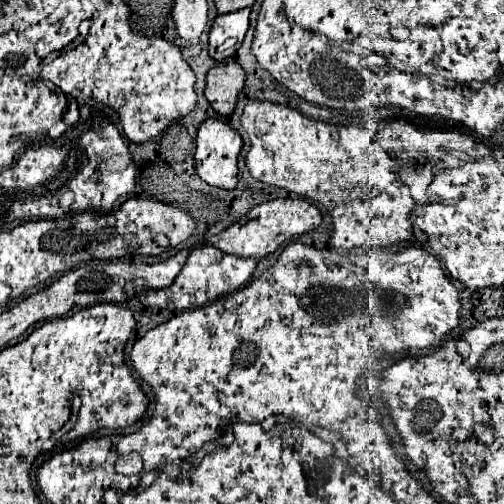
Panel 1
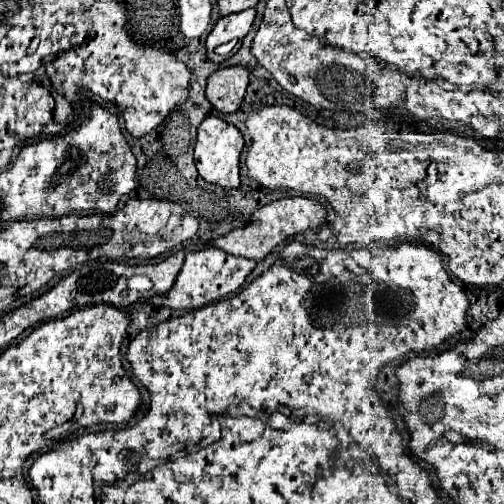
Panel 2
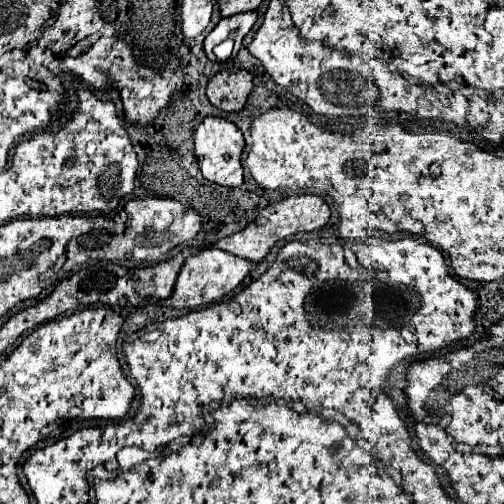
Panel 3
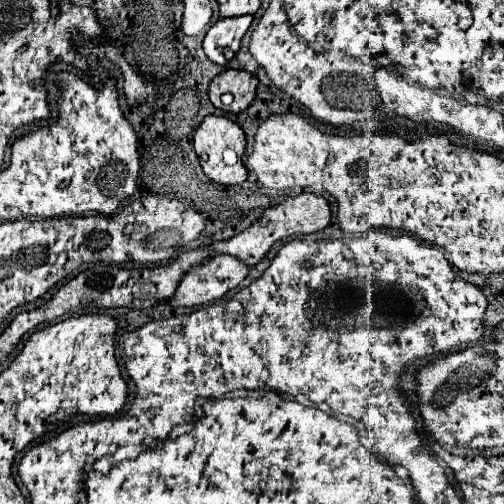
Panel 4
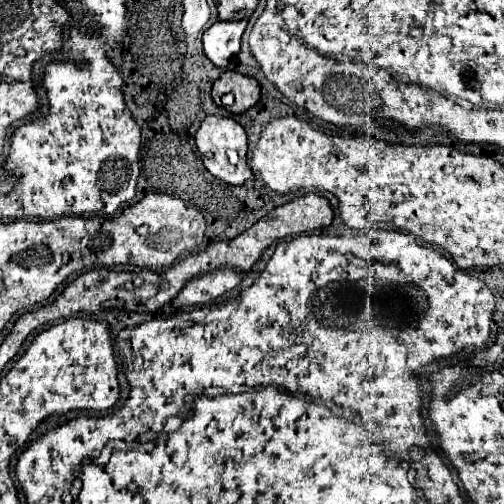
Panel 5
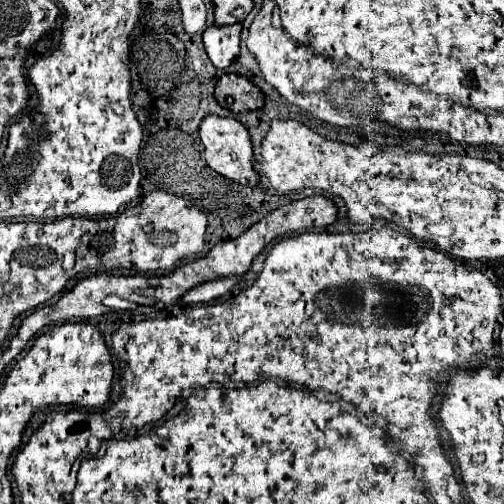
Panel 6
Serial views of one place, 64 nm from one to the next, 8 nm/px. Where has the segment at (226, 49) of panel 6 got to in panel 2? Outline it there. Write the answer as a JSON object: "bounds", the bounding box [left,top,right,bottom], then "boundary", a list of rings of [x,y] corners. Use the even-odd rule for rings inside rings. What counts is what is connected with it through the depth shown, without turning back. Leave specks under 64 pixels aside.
{"bounds":[206,10,256,62],"boundary":[[[244,10],[244,12],[238,12],[238,14],[228,14],[228,16],[222,16],[218,20],[218,24],[214,26],[214,30],[208,34],[206,38],[206,50],[208,50],[208,58],[212,62],[222,62],[224,58],[216,56],[214,54],[214,48],[232,40],[232,38],[238,38],[242,40],[248,30],[252,28],[254,24],[254,18],[256,18],[256,10]]]}

